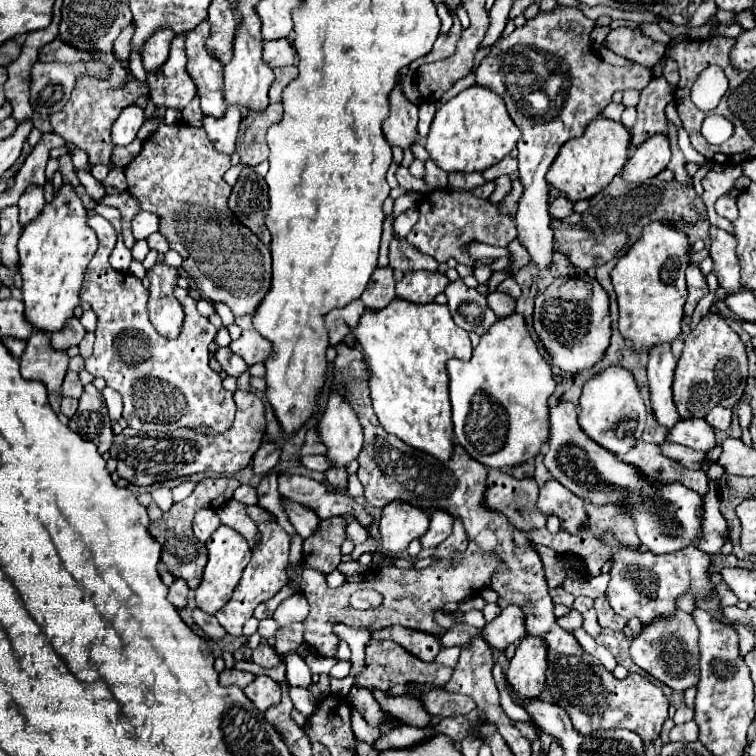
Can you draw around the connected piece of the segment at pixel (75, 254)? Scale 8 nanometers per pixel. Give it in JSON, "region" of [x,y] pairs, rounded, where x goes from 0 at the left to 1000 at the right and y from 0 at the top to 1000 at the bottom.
{"region":[[[85,241],[71,262],[61,267],[53,286],[32,299],[24,320],[26,362],[32,368],[32,415],[45,434],[74,439],[98,415],[98,407],[106,399],[103,389],[108,381],[111,357],[122,344],[127,328],[130,312],[116,299],[116,280],[98,246]]]}

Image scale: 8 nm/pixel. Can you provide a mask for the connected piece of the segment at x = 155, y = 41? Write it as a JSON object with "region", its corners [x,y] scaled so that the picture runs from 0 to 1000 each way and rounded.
{"region":[[[212,40],[206,50],[196,50],[196,61],[190,61],[190,71],[188,71],[188,85],[196,98],[214,98],[214,87],[222,79],[222,69],[230,48],[233,45],[228,45],[228,40]]]}

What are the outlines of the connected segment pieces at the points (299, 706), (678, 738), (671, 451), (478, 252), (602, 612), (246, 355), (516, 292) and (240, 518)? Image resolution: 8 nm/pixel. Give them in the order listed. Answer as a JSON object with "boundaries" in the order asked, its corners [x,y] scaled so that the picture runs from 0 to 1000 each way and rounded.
{"boundaries":[[[[382,906],[382,921],[388,929],[388,934],[405,948],[409,948],[419,937],[418,923],[406,910]]],[[[907,955],[907,958],[899,958],[899,960],[892,960],[889,968],[886,968],[886,979],[889,981],[921,981],[923,979],[923,960],[921,955]]],[[[886,585],[873,587],[873,593],[878,601],[884,601],[886,606],[897,608],[899,614],[905,614],[907,619],[915,619],[915,622],[929,622],[929,614],[934,611],[934,598],[929,598],[929,595],[915,595],[910,590],[886,587]]],[[[623,321],[618,328],[619,336],[630,344],[636,344],[640,340],[661,341],[673,340],[671,327],[653,327],[639,321]]],[[[796,786],[794,791],[787,792],[786,804],[790,808],[794,828],[810,831],[810,833],[823,833],[823,831],[828,828],[828,820],[823,820],[820,815],[815,815],[815,810],[812,810],[807,799],[804,799],[802,786]]],[[[323,437],[315,450],[304,452],[304,463],[317,468],[328,484],[352,479],[352,474],[362,466],[360,452],[347,447],[347,442],[341,442],[339,437]]],[[[669,368],[667,373],[661,373],[656,384],[659,384],[659,386],[669,386],[669,389],[675,389],[677,394],[685,394],[685,392],[688,392],[688,378],[683,376],[680,368]]],[[[312,661],[302,664],[302,669],[294,669],[288,675],[288,683],[294,688],[294,693],[299,696],[307,696],[310,701],[317,701],[317,706],[323,706],[328,714],[331,714],[331,722],[339,720],[339,696],[336,690],[325,683],[323,677],[323,669]]]]}

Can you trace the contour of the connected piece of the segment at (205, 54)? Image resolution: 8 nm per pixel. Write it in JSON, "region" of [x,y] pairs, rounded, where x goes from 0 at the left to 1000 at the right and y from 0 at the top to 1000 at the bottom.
{"region":[[[270,29],[259,34],[259,40],[251,40],[246,45],[246,74],[249,85],[246,93],[251,103],[262,114],[265,140],[270,151],[291,153],[299,146],[299,132],[294,124],[296,116],[296,98],[294,98],[294,82],[278,71],[272,63],[272,53],[278,50],[278,32]]]}

